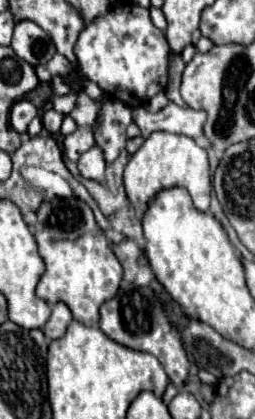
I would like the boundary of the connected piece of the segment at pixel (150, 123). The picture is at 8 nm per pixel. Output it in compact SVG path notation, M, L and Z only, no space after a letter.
M169 102L159 112L149 112L143 106L133 108L133 120L139 124L143 138L149 138L149 134L157 130L171 132L171 134L183 134L189 138L201 138L207 114L203 110L193 110L187 106L179 108L177 104Z

